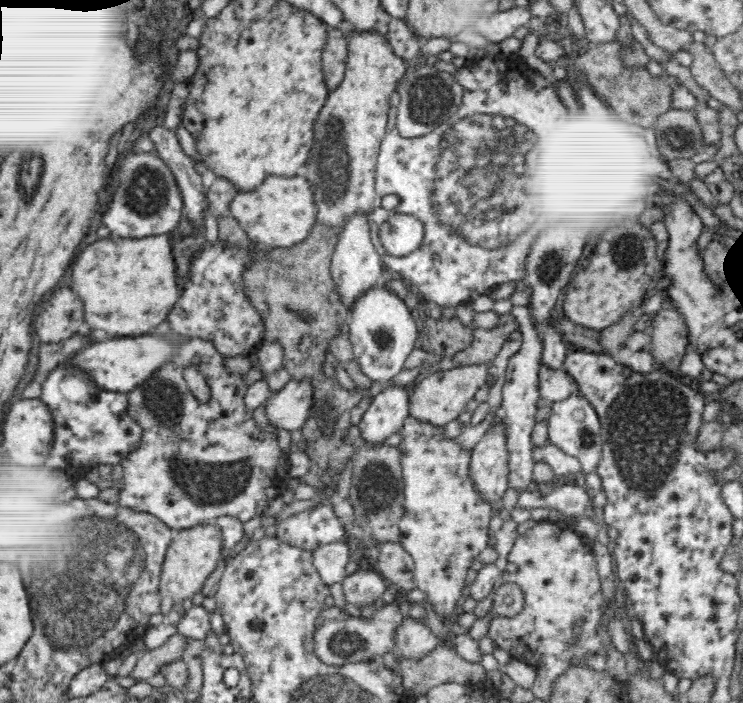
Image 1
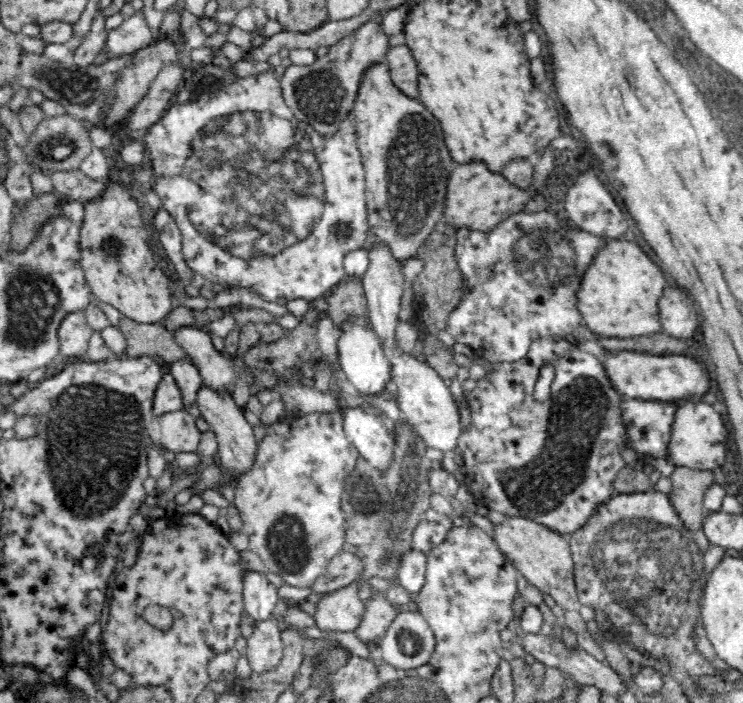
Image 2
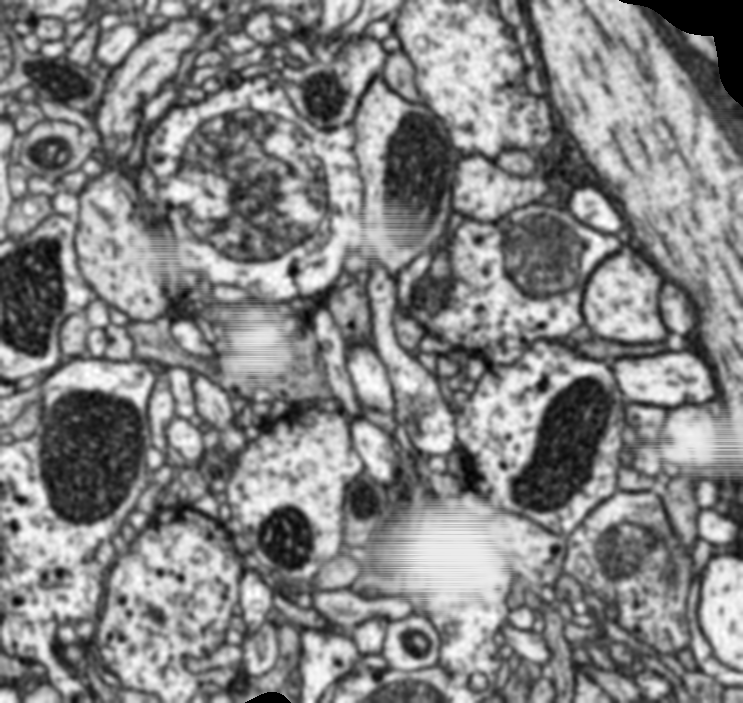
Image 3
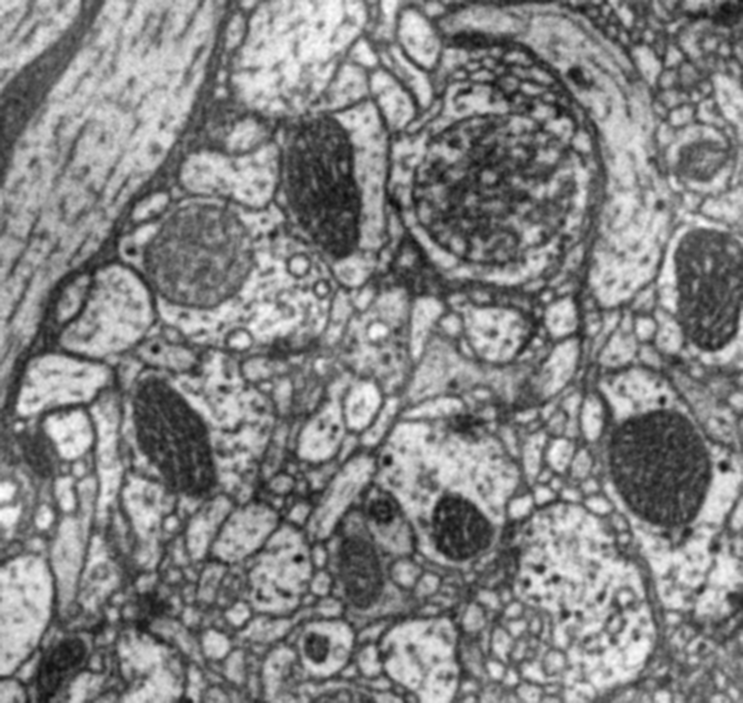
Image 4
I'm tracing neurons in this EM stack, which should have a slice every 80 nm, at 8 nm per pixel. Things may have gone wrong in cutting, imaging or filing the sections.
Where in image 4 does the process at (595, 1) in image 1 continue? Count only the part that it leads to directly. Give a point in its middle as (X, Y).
(649, 67)

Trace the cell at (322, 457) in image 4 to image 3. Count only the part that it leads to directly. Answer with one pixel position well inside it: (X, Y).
(429, 421)

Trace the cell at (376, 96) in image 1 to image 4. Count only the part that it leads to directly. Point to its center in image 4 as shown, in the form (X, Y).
(333, 167)

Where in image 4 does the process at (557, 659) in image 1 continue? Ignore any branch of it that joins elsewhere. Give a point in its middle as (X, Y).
(562, 560)

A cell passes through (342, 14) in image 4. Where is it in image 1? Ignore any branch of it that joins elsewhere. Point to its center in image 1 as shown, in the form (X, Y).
(259, 84)

